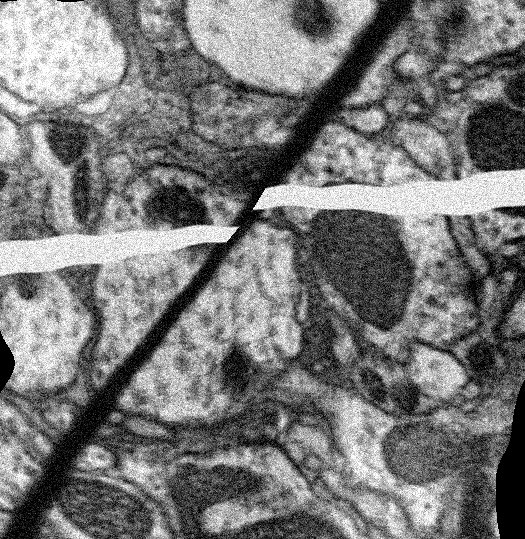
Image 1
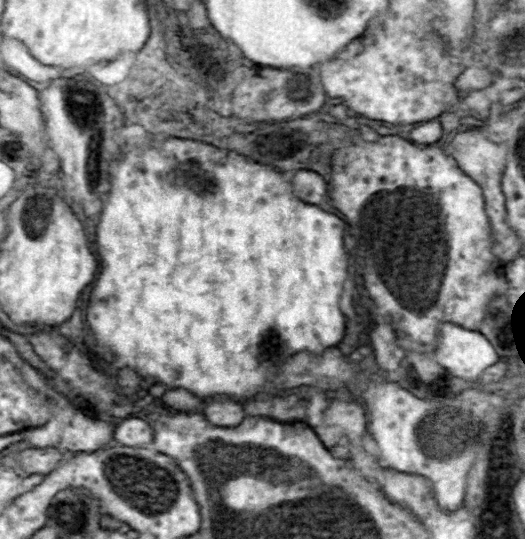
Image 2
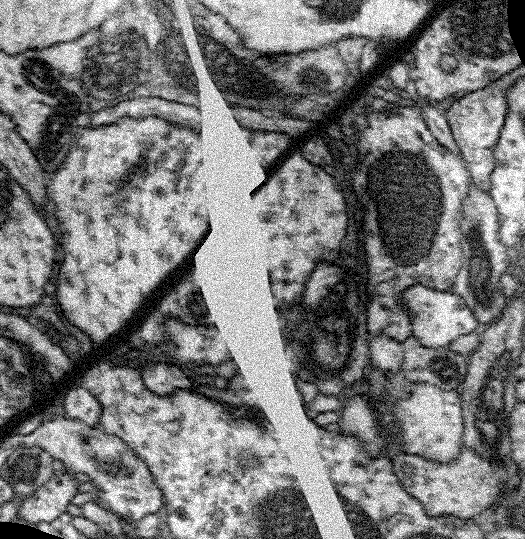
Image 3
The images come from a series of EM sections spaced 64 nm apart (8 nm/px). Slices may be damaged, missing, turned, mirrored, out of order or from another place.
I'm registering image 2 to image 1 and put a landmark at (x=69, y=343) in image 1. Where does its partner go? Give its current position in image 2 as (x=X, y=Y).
(x=68, y=285)

